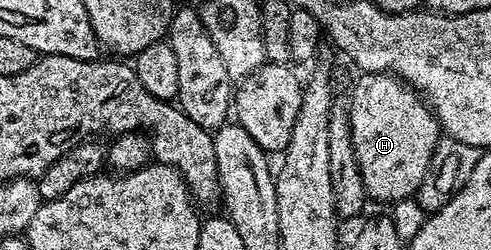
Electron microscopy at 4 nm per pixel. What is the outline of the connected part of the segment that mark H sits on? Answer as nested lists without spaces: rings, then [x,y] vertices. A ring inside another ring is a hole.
[[[364,72],[356,77],[345,115],[367,195],[372,201],[410,200],[421,186],[421,178],[425,178],[425,170],[441,138],[439,123],[419,93],[398,76]]]

